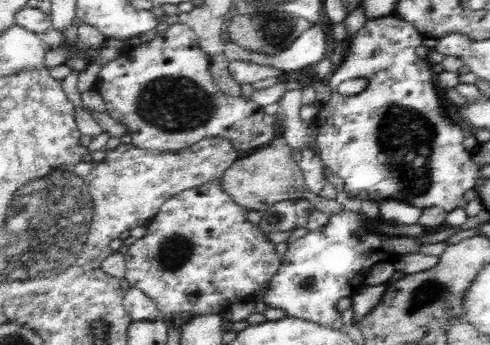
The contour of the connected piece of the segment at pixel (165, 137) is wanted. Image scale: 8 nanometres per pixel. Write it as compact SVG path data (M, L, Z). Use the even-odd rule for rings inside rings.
M177 23L159 32L151 42L137 48L126 46L118 58L103 64L95 90L104 100L107 114L125 124L127 134L132 137L131 144L140 149L178 153L205 138L225 138L244 155L268 145L275 138L275 128L263 122L266 115L263 107L252 98L232 97L221 92L210 69L210 60L200 50L199 37L189 25Z

